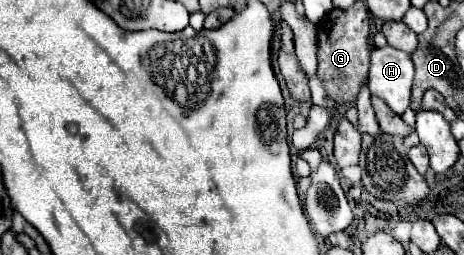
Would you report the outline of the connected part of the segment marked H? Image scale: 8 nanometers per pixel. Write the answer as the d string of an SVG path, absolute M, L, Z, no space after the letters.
M387 45L371 51L369 89L379 95L393 113L403 115L409 107L413 83L413 61L407 53Z

